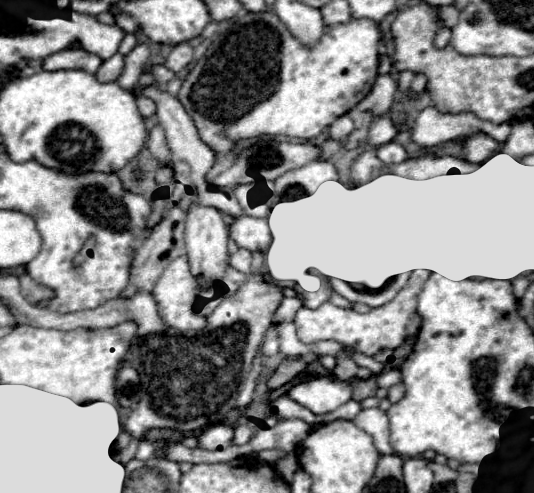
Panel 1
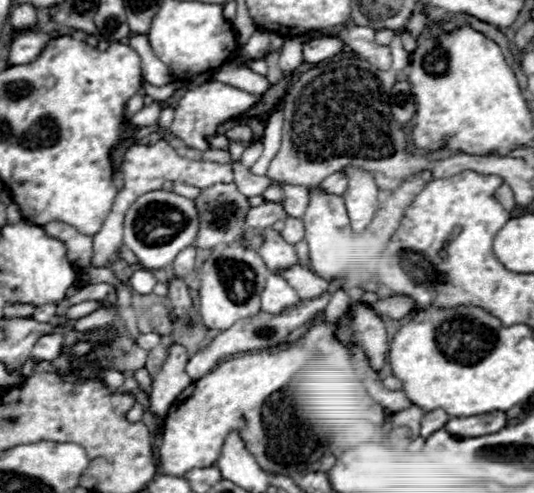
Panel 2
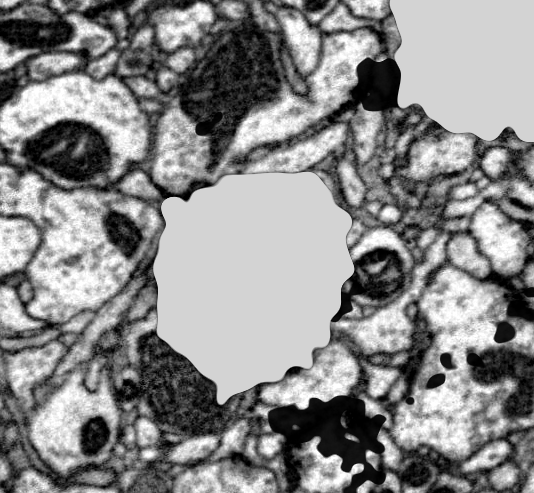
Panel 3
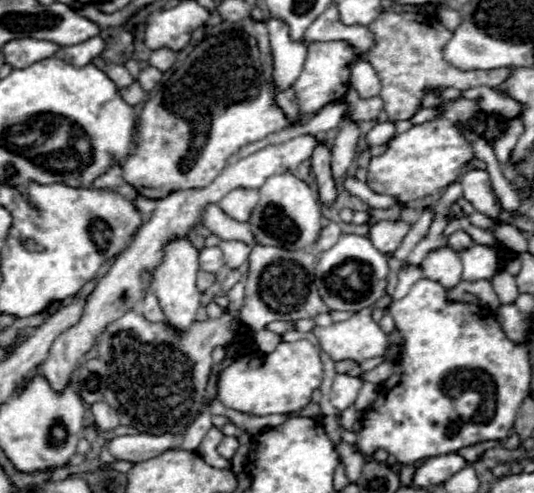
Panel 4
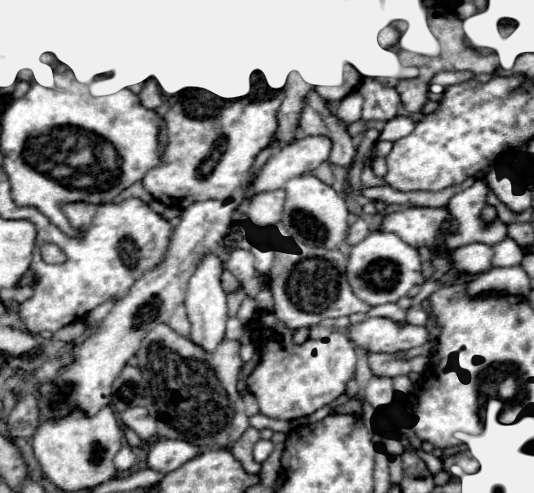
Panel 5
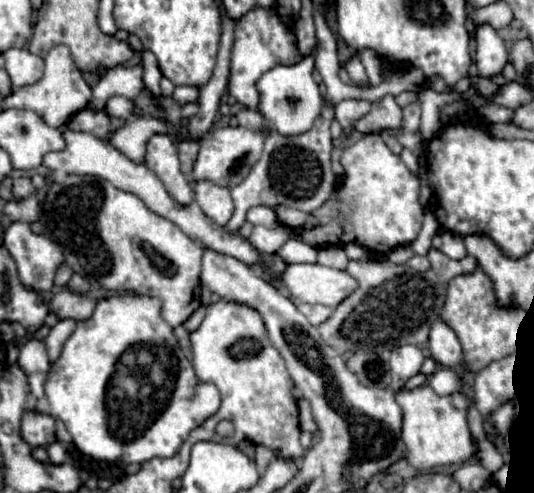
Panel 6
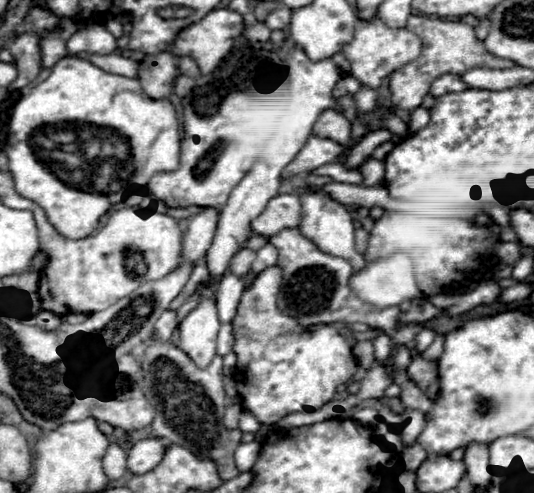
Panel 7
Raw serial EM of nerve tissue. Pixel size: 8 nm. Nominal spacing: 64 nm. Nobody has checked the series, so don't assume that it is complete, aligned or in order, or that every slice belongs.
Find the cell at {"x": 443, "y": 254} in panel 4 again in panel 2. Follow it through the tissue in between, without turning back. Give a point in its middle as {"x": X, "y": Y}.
{"x": 79, "y": 252}

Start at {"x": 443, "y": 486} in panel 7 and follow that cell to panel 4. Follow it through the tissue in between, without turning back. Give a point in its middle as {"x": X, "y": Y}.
{"x": 438, "y": 470}

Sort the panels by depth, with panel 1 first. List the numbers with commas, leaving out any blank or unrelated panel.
1, 2, 3, 4, 5, 6, 7

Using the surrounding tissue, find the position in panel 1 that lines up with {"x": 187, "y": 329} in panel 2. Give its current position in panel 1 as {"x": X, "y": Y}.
{"x": 349, "y": 166}

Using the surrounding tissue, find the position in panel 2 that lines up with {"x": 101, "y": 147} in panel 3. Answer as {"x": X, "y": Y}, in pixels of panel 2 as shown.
{"x": 436, "y": 341}

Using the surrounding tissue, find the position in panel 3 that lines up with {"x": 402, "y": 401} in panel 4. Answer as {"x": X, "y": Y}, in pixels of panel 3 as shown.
{"x": 438, "y": 392}

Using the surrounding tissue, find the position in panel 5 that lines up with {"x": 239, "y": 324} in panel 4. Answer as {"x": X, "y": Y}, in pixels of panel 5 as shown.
{"x": 271, "y": 324}

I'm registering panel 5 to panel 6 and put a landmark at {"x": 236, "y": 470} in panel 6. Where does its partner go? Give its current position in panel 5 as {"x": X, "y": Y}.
{"x": 9, "y": 268}

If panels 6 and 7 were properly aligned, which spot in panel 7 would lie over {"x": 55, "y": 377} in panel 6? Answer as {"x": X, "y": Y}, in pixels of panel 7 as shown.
{"x": 86, "y": 67}

